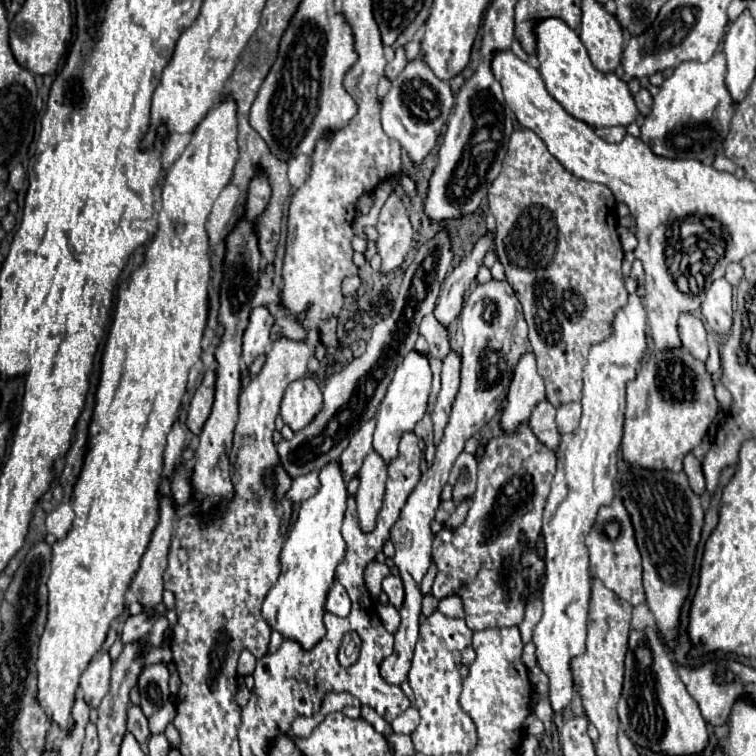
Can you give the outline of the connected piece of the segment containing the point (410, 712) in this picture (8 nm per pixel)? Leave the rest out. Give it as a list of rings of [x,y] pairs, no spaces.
[[[407,708],[403,714],[399,714],[393,722],[391,722],[391,726],[393,726],[393,732],[397,732],[397,734],[411,734],[417,726],[419,726],[419,712],[417,712],[417,708]]]

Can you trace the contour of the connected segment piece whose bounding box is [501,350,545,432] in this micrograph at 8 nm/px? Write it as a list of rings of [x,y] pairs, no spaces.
[[[527,350],[519,358],[513,370],[507,406],[501,418],[503,430],[513,432],[521,422],[527,422],[533,406],[543,398],[545,398],[545,386],[543,386],[543,378],[537,372],[537,358],[533,350]]]

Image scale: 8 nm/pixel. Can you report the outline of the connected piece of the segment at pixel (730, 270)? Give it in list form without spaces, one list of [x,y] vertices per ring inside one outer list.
[[[739,262],[729,264],[729,266],[727,266],[727,272],[725,272],[725,278],[727,278],[733,286],[737,286],[737,284],[741,282],[741,278],[743,278],[743,268],[741,268],[741,264],[739,264]]]

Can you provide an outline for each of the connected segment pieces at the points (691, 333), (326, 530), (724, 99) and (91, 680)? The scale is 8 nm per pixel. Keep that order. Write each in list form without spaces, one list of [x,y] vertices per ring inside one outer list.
[[[683,312],[679,316],[679,338],[683,346],[697,358],[697,360],[707,360],[709,348],[707,348],[707,332],[703,322],[693,316],[691,312]]]
[[[329,462],[319,470],[321,488],[315,496],[305,500],[299,508],[297,520],[281,550],[281,576],[269,590],[263,602],[263,616],[273,630],[279,630],[285,638],[299,642],[305,650],[313,648],[323,636],[325,598],[335,580],[335,568],[343,562],[347,544],[341,536],[343,514],[347,508],[347,484],[339,462]]]
[[[715,52],[705,64],[693,60],[681,62],[653,98],[653,110],[641,126],[641,140],[659,156],[693,158],[703,164],[713,164],[715,156],[723,150],[735,114],[735,100],[727,90],[725,74],[727,66],[723,52]]]
[[[101,652],[91,660],[91,664],[81,674],[81,696],[91,708],[97,708],[101,698],[109,692],[109,670],[109,652]]]

